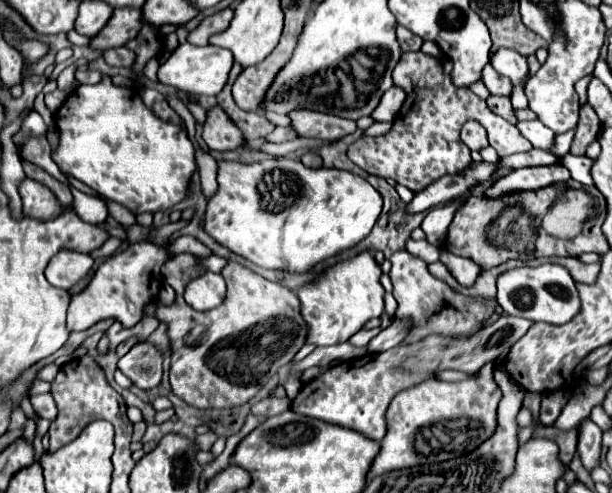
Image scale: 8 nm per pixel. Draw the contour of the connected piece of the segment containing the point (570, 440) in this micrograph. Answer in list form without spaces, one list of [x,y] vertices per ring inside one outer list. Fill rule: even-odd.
[[[542,427],[542,429],[536,429],[536,433],[532,437],[548,437],[548,439],[552,439],[560,449],[558,457],[560,457],[560,461],[564,465],[570,463],[574,451],[576,451],[576,429],[560,431],[560,429],[554,429],[554,427]]]

